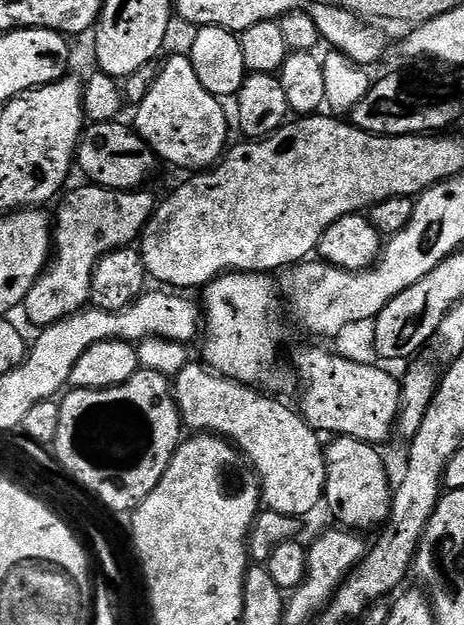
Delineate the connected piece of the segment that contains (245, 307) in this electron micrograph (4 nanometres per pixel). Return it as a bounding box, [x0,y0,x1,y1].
[201,273,283,387]

